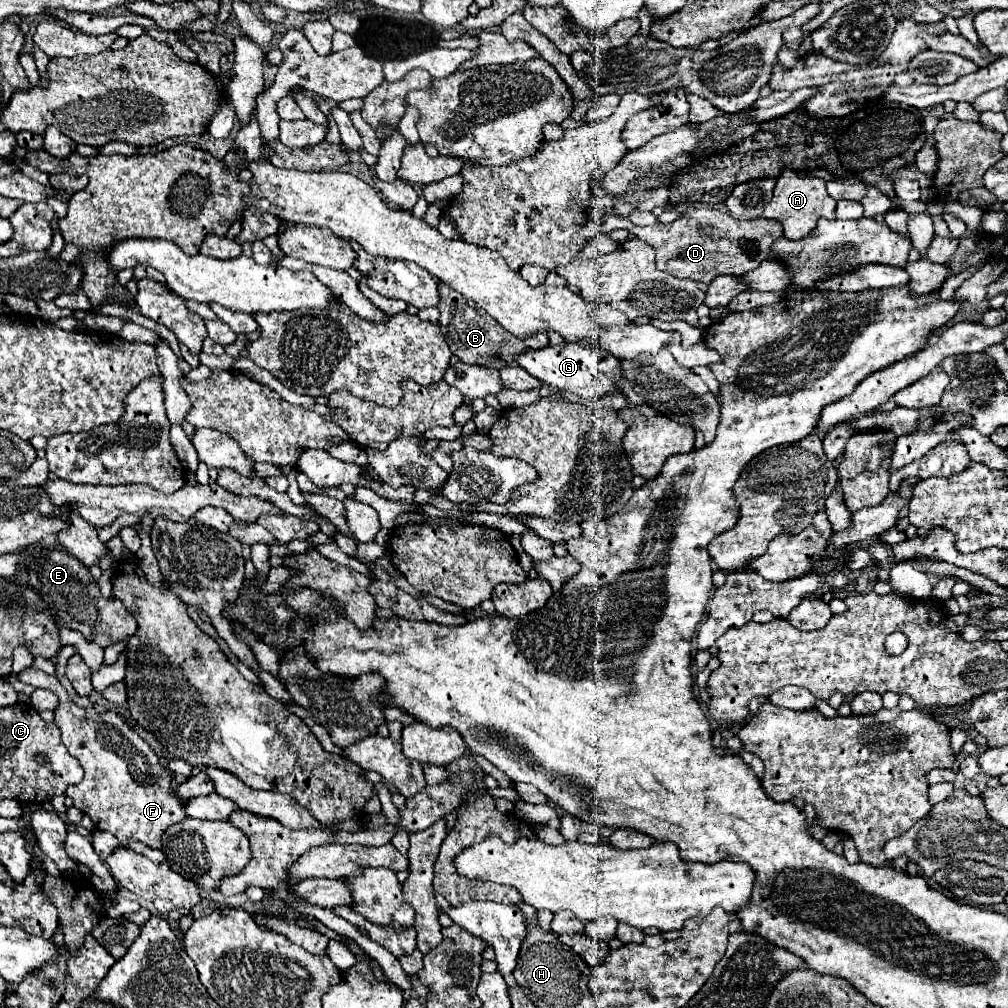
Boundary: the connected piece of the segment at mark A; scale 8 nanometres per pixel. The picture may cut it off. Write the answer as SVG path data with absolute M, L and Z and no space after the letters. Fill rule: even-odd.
M784 170L780 178L776 180L774 196L772 200L764 206L764 216L766 218L776 218L784 226L784 236L790 240L800 240L808 236L816 228L816 220L820 216L832 220L836 208L836 200L828 196L826 192L826 180L816 178L816 176L800 176L798 172Z

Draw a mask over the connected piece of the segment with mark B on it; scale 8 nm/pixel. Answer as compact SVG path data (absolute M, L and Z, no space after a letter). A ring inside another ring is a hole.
M438 282L438 286L440 286L440 302L438 302L440 320L438 320L438 326L444 332L452 354L464 364L480 364L480 366L498 368L498 370L516 366L516 356L520 352L528 350L526 342L512 336L492 316L488 316L482 308L478 308L474 302L468 302L462 294L456 294L444 282Z

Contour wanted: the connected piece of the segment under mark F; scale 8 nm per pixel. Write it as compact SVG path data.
M30 666L18 674L18 680L32 684L34 688L48 688L60 698L60 706L54 710L54 722L62 730L64 746L84 768L84 780L66 790L66 796L74 800L74 806L90 816L96 828L112 832L120 844L134 838L150 848L160 848L160 834L186 816L182 802L170 792L172 776L160 764L154 750L132 732L116 712L96 714L94 710L78 708L56 676Z

